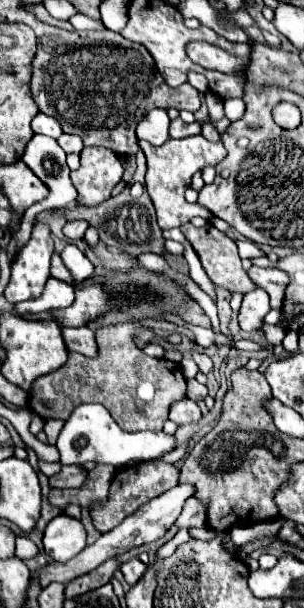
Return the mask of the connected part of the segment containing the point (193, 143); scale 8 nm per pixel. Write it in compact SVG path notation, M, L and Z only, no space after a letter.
M203 135L197 137L185 137L185 139L169 139L165 145L155 147L147 141L139 141L139 147L143 149L147 157L147 173L145 173L145 183L147 183L147 193L155 205L157 211L157 223L161 229L171 229L171 227L181 227L183 223L189 223L193 217L199 216L205 220L210 220L213 214L201 205L189 205L185 201L185 189L191 185L191 177L203 169L205 165L217 165L219 161L225 159L227 151L223 143L211 143Z

